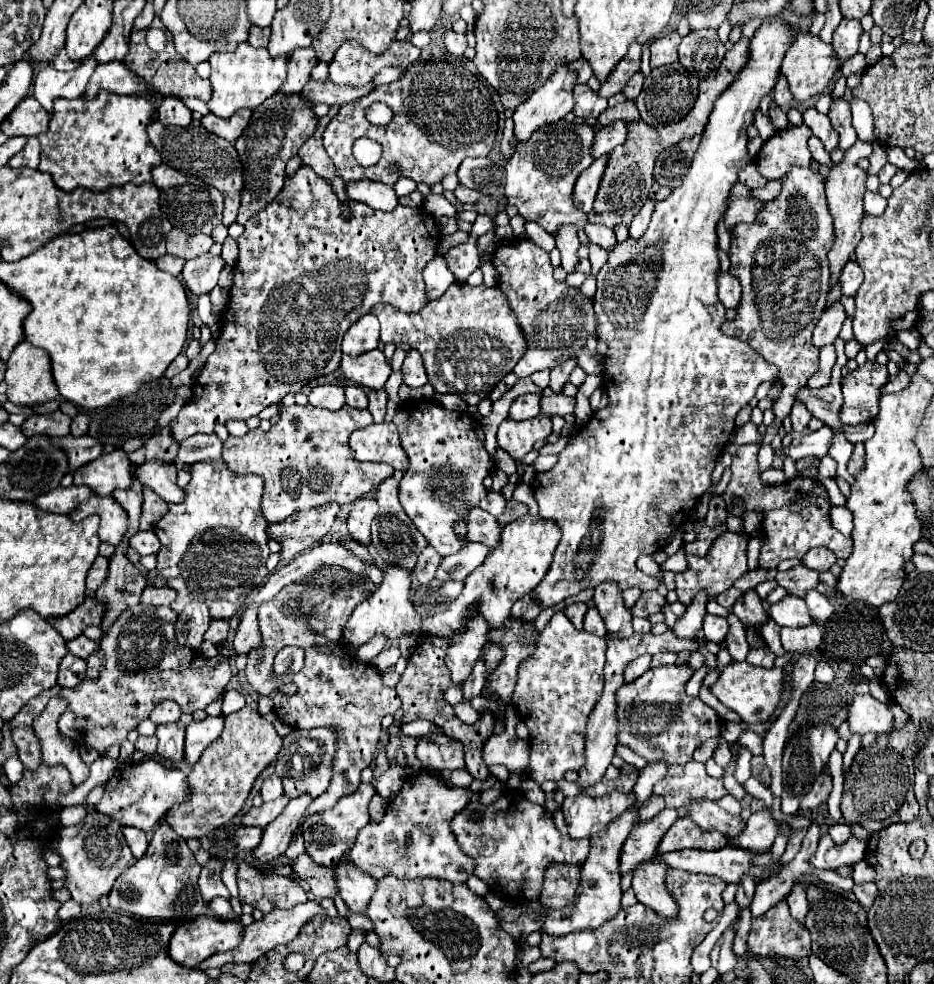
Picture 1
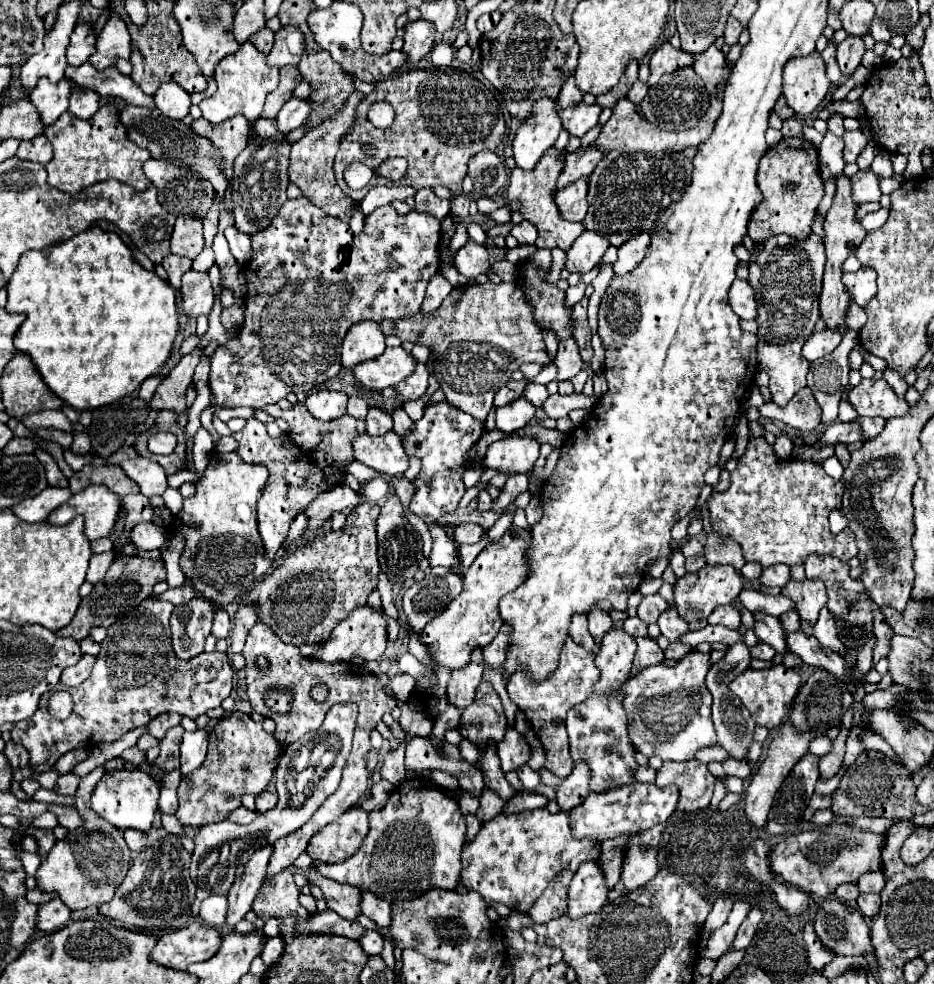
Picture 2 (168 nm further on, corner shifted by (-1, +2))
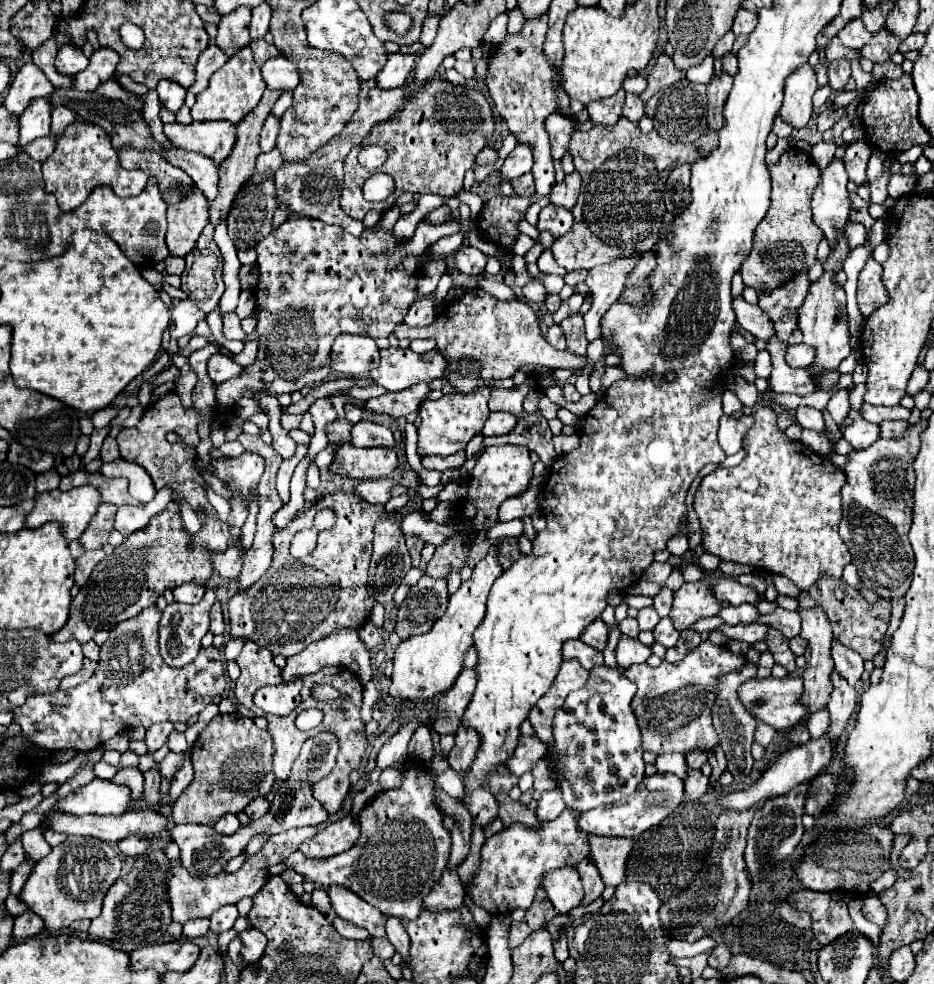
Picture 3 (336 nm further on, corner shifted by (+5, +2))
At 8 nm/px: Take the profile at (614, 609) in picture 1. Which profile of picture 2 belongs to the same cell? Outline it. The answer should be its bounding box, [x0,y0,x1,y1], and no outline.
[566,629,638,793]

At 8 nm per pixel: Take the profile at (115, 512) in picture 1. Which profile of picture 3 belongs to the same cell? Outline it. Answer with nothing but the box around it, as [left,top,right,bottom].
[26,485,102,541]

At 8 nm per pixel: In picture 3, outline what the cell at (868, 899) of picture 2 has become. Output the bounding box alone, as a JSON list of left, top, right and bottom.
[862,895,886,927]

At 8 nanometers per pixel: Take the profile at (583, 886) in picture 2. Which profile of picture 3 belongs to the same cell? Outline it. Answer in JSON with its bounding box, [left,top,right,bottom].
[542,867,584,913]

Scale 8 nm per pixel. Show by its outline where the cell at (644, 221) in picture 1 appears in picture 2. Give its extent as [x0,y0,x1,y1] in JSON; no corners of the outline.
[612,233,650,277]

